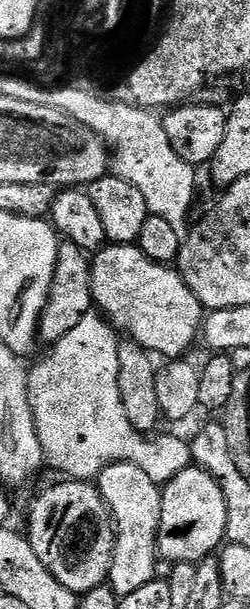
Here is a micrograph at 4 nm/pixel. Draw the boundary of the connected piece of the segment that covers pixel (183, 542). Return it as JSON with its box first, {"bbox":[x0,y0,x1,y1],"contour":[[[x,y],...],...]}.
{"bbox":[157,464,227,564],"contour":[[[191,464],[183,472],[179,472],[179,476],[164,483],[157,533],[157,553],[164,561],[166,558],[169,564],[202,562],[204,558],[210,557],[226,538],[227,500],[223,496],[221,483],[215,480],[215,476],[211,476],[200,466]]]}

